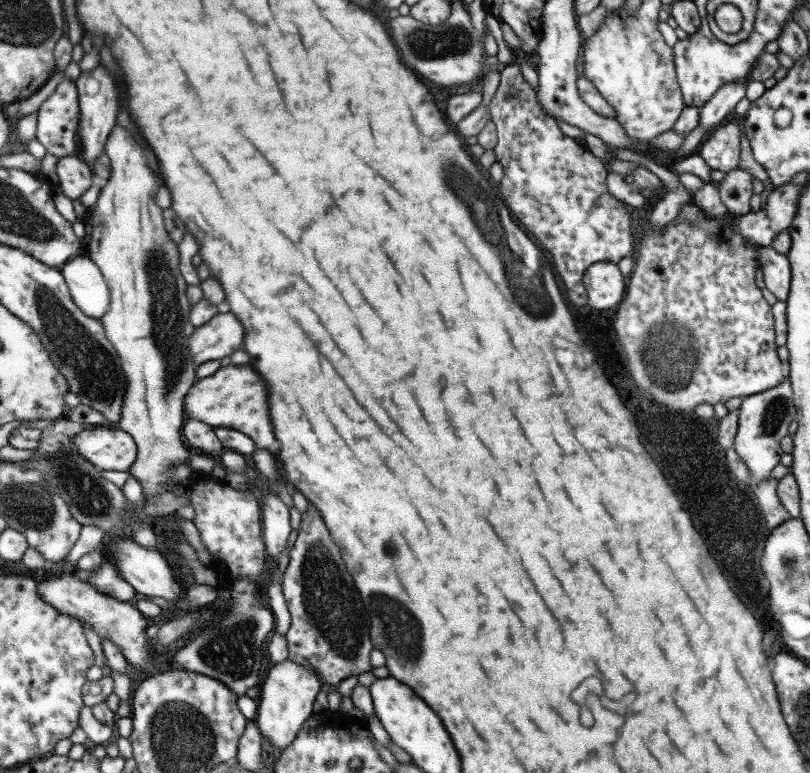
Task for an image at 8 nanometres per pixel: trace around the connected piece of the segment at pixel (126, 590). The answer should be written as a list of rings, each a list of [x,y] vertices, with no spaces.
[[[106,560],[102,562],[95,573],[84,575],[79,573],[82,578],[89,582],[98,592],[111,596],[123,602],[134,598],[136,594],[133,588],[126,584],[114,570],[114,567]]]

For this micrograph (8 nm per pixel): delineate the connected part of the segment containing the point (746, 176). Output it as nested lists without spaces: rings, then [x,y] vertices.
[[[737,168],[726,172],[725,177],[716,183],[721,204],[728,214],[740,217],[750,212],[749,199],[753,196],[751,179],[750,172]]]

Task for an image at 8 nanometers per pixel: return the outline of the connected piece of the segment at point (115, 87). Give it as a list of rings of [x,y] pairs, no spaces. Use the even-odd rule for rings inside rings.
[[[99,66],[93,68],[90,72],[83,72],[79,75],[79,77],[74,81],[76,85],[77,99],[78,99],[78,108],[79,108],[79,122],[78,122],[78,130],[76,132],[76,139],[79,142],[79,146],[81,146],[81,160],[89,166],[89,171],[93,174],[93,170],[91,170],[91,165],[93,165],[93,160],[95,157],[99,156],[99,153],[103,153],[104,141],[107,139],[109,132],[113,129],[113,126],[116,125],[115,118],[117,118],[118,110],[119,110],[119,92],[121,92],[121,88],[119,88],[119,84],[113,76],[109,76],[109,72],[103,68],[103,66]]]

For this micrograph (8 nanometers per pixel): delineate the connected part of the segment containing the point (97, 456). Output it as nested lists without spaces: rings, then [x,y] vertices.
[[[107,425],[93,426],[75,434],[75,452],[100,470],[128,471],[136,457],[134,440],[121,429],[103,426]]]

